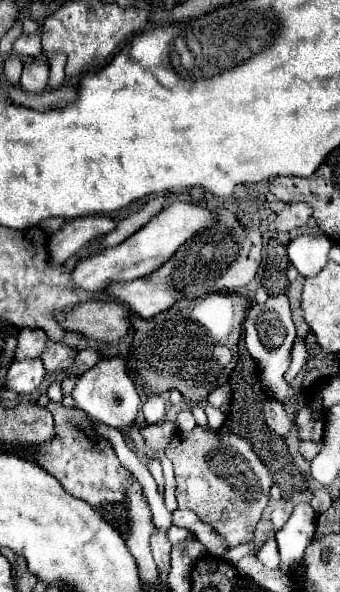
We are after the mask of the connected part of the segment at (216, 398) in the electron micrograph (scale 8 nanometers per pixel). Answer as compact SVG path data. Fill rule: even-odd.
M223 385L223 387L219 387L217 391L211 391L211 393L209 393L207 403L209 403L211 407L221 407L221 405L225 405L225 403L229 401L229 397L231 397L231 389L229 389L229 385Z

